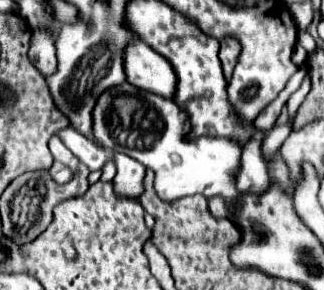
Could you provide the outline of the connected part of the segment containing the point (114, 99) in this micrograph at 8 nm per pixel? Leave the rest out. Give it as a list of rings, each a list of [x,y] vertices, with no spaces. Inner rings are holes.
[[[123,83],[117,89],[103,93],[101,101],[97,101],[97,109],[93,109],[93,131],[105,149],[125,153],[153,169],[155,191],[163,201],[175,201],[199,193],[207,199],[223,197],[231,201],[237,197],[239,205],[241,193],[235,187],[231,173],[239,163],[241,147],[213,137],[185,141],[185,133],[189,133],[189,119],[173,101]]]

